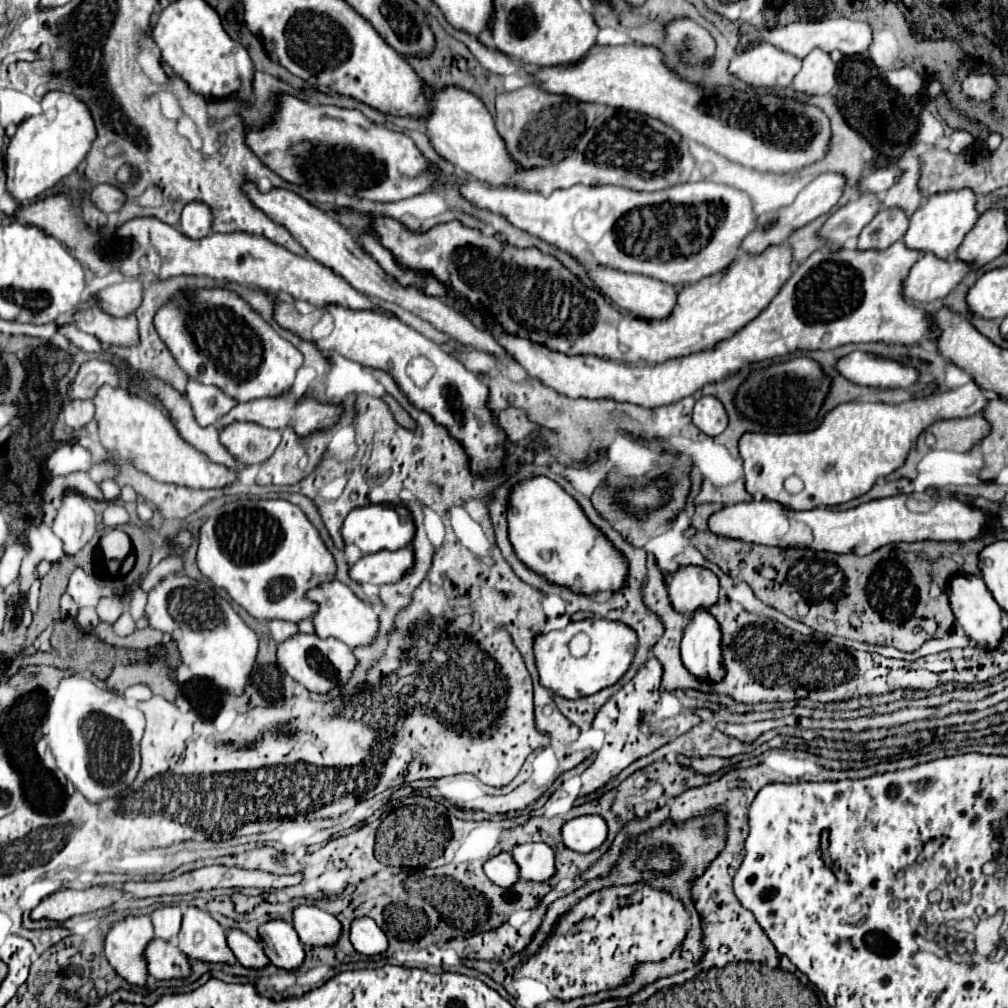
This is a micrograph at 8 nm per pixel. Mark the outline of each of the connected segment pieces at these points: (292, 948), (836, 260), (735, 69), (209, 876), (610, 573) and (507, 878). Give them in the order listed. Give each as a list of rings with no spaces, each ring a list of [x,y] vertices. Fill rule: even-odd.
[[[270,920],[260,924],[258,936],[268,960],[284,970],[294,970],[304,962],[302,942],[290,922]]]
[[[902,240],[886,250],[816,250],[804,260],[790,280],[780,288],[778,296],[766,310],[748,322],[732,338],[718,342],[714,348],[668,360],[664,364],[624,364],[598,356],[566,356],[538,346],[526,338],[506,336],[488,316],[476,314],[466,302],[454,302],[460,312],[472,316],[474,326],[492,328],[494,336],[506,352],[546,386],[570,398],[610,398],[616,402],[632,402],[642,408],[658,408],[692,396],[710,382],[722,382],[746,364],[788,356],[796,350],[832,350],[858,342],[888,344],[922,344],[932,342],[938,330],[932,330],[932,316],[922,306],[910,304],[902,296],[904,280],[918,262],[922,252],[910,250]]]
[[[760,42],[758,46],[738,54],[730,62],[730,72],[752,86],[786,88],[792,84],[792,78],[798,74],[800,66],[800,58],[778,50],[770,42]]]
[[[206,866],[198,870],[184,872],[170,880],[158,880],[158,882],[126,882],[122,886],[124,892],[136,896],[136,898],[148,898],[148,896],[162,896],[162,894],[190,894],[196,890],[212,890],[212,888],[242,888],[242,886],[256,886],[256,888],[286,888],[294,886],[302,880],[302,874],[270,874],[264,870],[246,870],[238,866]]]
[[[536,476],[514,486],[508,510],[508,534],[516,556],[532,572],[544,576],[550,584],[570,588],[574,594],[618,592],[626,582],[626,556],[586,518],[580,504],[550,478]],[[542,550],[550,550],[552,558],[542,560]]]
[[[500,852],[484,862],[486,876],[504,888],[510,888],[518,880],[518,866],[514,864],[512,856],[508,852]]]

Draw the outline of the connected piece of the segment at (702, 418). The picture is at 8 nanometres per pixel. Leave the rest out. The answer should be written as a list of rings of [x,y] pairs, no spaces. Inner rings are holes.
[[[702,396],[694,406],[694,424],[708,436],[718,436],[728,426],[724,404],[714,396]]]

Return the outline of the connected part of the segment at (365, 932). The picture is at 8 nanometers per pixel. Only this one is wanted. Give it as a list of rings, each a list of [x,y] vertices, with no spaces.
[[[356,918],[350,924],[350,942],[356,952],[364,956],[382,954],[388,948],[386,934],[372,918]]]

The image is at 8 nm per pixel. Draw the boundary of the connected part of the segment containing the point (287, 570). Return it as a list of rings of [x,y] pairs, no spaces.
[[[248,500],[224,504],[210,516],[198,532],[196,562],[200,572],[218,588],[224,588],[228,596],[248,610],[258,620],[288,620],[300,622],[316,614],[316,604],[306,600],[306,592],[322,582],[334,578],[336,566],[332,554],[326,550],[318,536],[318,530],[304,516],[304,512],[286,500]]]

